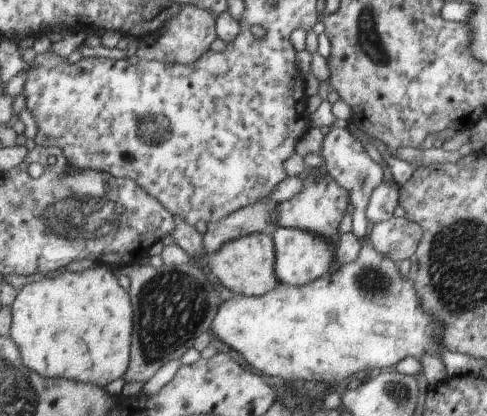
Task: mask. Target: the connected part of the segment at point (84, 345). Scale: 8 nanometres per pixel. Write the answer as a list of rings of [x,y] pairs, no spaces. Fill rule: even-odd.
[[[97,263],[94,268],[82,271],[64,271],[61,274],[49,273],[43,280],[35,280],[35,282],[23,285],[19,292],[16,292],[13,303],[10,305],[10,331],[8,335],[14,342],[13,348],[17,349],[17,352],[21,355],[23,366],[31,371],[35,371],[38,375],[42,375],[43,378],[62,378],[81,382],[84,385],[104,387],[111,380],[119,378],[125,372],[125,368],[127,368],[127,362],[129,362],[129,332],[131,332],[131,326],[133,326],[131,324],[131,316],[133,314],[131,314],[131,304],[129,304],[127,292],[117,284],[115,276],[111,274],[111,270],[108,267]]]

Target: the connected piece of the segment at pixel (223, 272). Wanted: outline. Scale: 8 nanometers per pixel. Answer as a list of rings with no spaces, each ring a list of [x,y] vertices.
[[[251,233],[223,243],[204,263],[219,283],[235,295],[258,297],[281,285],[274,275],[274,243],[270,234]]]

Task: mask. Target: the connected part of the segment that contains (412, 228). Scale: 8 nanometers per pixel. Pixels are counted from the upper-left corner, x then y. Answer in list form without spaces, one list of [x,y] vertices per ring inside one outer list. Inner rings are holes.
[[[391,217],[385,222],[369,226],[367,240],[379,254],[395,262],[409,258],[417,252],[422,238],[422,227],[404,217]]]

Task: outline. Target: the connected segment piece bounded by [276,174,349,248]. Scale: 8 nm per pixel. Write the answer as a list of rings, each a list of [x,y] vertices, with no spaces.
[[[309,175],[302,180],[304,187],[291,200],[278,203],[276,226],[298,228],[315,233],[328,241],[335,242],[337,248],[339,239],[335,239],[335,232],[337,232],[337,224],[345,212],[347,193],[349,192],[345,188],[341,188],[330,176],[325,179],[319,177],[318,180],[313,180],[315,175]]]

